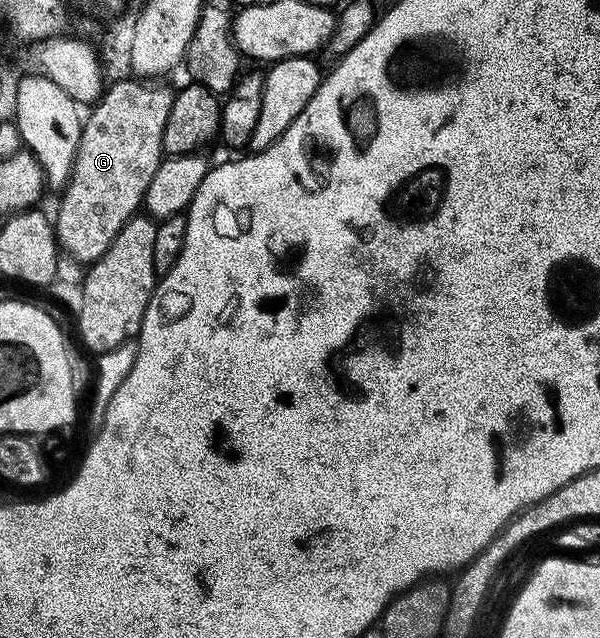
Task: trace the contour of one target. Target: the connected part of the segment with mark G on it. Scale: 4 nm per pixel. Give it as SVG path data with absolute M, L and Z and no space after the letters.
M127 77L128 79L120 79L117 83L109 82L106 90L100 96L98 102L91 108L92 111L87 112L86 118L83 120L80 128L80 144L76 150L76 160L72 162L72 175L62 188L64 196L60 199L60 208L54 214L54 226L56 228L56 242L62 248L63 254L69 260L75 261L80 265L91 265L98 261L98 257L102 257L102 253L106 253L106 249L110 249L110 245L114 241L114 237L118 237L118 233L122 229L122 225L126 225L126 221L130 221L132 216L141 210L144 194L146 189L150 189L150 181L154 181L154 173L158 173L158 165L164 155L164 146L162 145L162 129L166 129L166 117L170 117L170 105L172 104L173 88L168 88L164 81L145 81L139 77Z

